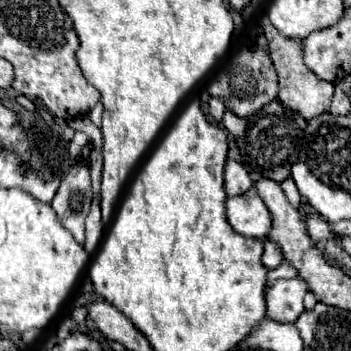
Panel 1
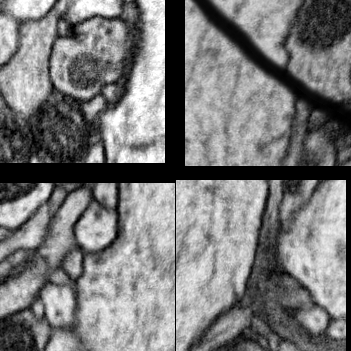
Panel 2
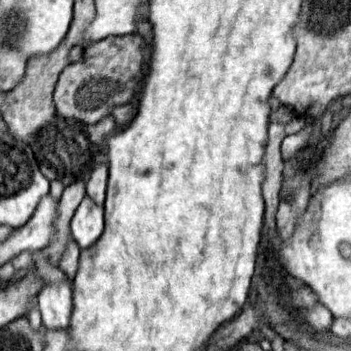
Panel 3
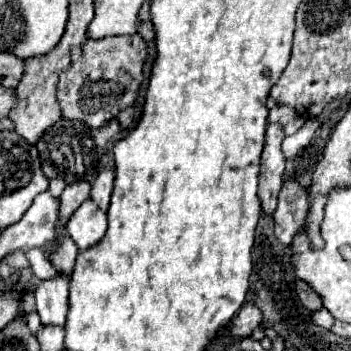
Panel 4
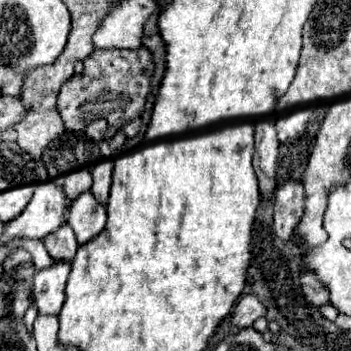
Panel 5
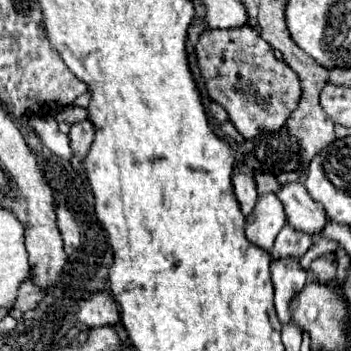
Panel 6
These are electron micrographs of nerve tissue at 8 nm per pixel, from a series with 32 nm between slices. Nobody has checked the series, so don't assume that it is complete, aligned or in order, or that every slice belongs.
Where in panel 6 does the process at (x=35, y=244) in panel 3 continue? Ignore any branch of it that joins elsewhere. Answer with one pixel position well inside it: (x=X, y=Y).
(x=301, y=214)

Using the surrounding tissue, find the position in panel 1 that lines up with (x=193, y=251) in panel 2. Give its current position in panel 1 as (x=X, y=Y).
(x=147, y=252)

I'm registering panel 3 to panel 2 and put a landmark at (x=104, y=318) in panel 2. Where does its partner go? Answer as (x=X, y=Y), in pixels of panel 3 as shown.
(x=104, y=314)

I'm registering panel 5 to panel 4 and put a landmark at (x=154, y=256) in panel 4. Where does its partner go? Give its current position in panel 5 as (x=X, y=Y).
(x=152, y=249)

